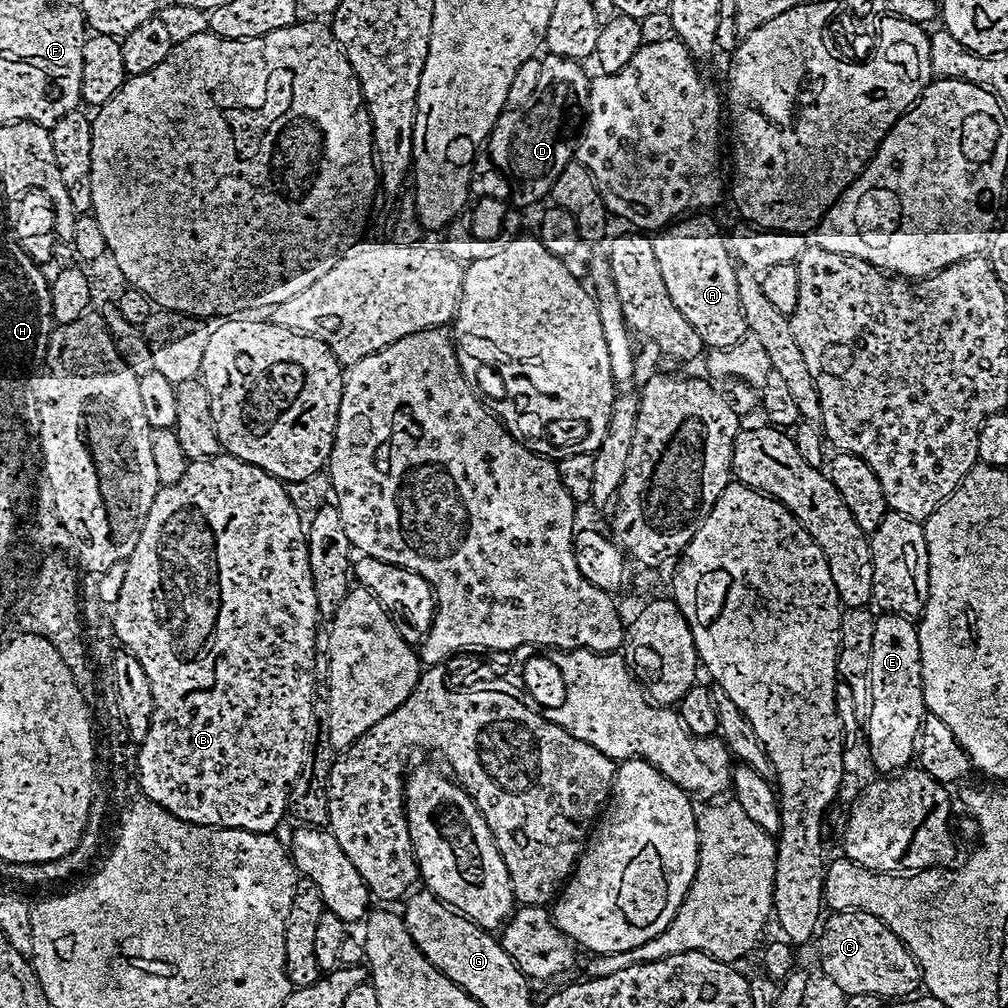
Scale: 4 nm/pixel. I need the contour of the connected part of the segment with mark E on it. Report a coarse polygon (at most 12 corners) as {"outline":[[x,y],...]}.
{"outline":[[880,614],[868,667],[868,756],[913,763],[924,721],[917,625]]}

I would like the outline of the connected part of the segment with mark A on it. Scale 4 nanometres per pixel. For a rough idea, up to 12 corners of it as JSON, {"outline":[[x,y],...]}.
{"outline":[[708,214],[651,237],[674,306],[709,349],[748,332]]}

